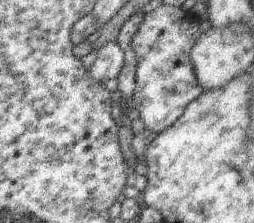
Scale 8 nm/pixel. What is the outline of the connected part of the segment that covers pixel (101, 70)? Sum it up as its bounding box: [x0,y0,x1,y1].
[88,41,125,80]

